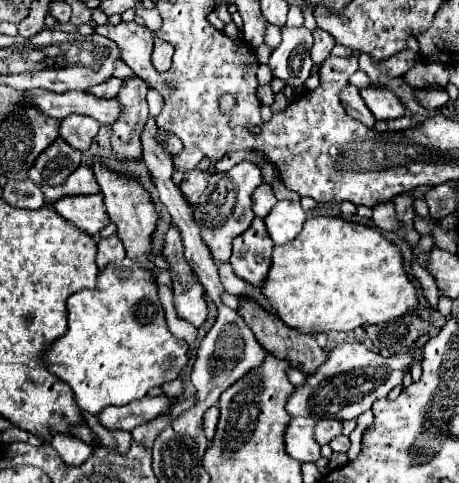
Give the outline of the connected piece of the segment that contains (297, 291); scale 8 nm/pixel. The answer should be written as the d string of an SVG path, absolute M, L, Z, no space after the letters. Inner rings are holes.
M311 217L291 243L277 245L273 249L273 263L261 291L273 307L277 307L279 319L301 333L351 331L361 325L403 317L419 305L417 289L403 267L401 249L387 241L379 229L345 221L341 217Z

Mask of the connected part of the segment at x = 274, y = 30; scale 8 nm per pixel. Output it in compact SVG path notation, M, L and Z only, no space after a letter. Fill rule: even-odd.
M267 25L267 31L265 31L265 43L267 43L271 49L277 49L279 43L281 43L281 27Z

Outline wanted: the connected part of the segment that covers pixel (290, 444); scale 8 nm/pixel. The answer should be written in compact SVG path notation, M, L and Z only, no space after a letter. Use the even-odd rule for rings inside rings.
M295 417L285 431L287 455L299 461L315 463L321 457L321 445L315 441L315 419Z

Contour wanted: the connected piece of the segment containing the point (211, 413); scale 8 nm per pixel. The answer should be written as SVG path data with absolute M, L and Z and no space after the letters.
M211 407L211 409L205 413L205 417L203 417L203 429L205 429L205 435L207 435L209 441L215 437L217 419L219 419L219 407Z

